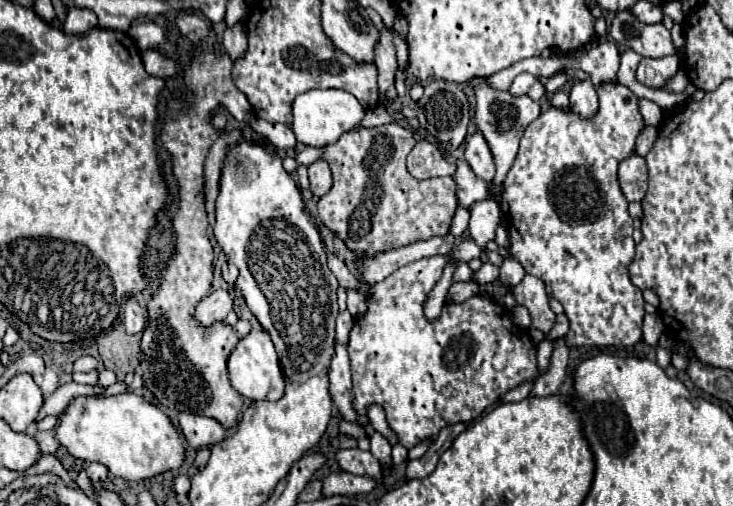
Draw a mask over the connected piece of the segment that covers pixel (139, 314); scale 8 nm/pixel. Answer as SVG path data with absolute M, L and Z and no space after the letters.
M128 298L124 302L124 326L128 334L140 334L146 326L146 316L144 310L138 306L138 302L134 298Z

